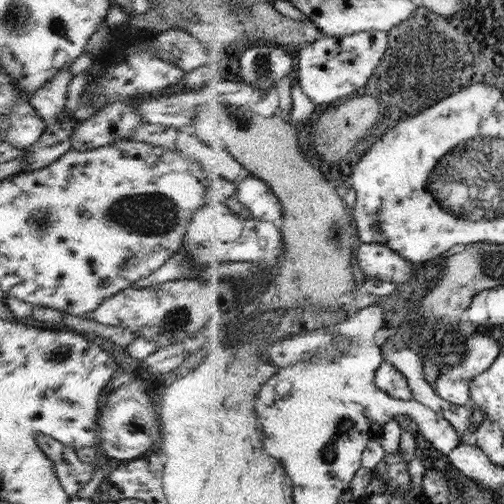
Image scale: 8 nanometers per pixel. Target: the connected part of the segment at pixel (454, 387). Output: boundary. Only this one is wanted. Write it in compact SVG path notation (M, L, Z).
M471 329L466 333L464 344L462 362L446 367L434 385L446 400L468 407L472 404L469 384L492 366L502 350L493 335Z

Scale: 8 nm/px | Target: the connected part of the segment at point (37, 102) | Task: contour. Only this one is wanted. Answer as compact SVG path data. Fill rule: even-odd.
M64 68L29 99L46 124L56 122L65 111L68 86L72 80L70 68Z

